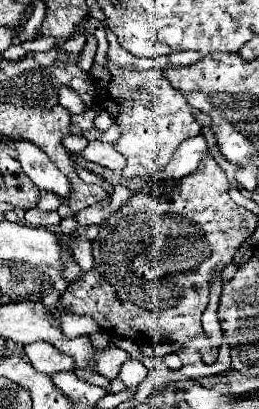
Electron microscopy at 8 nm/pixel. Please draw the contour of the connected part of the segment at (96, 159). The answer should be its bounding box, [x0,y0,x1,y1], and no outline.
[81,141,125,171]

